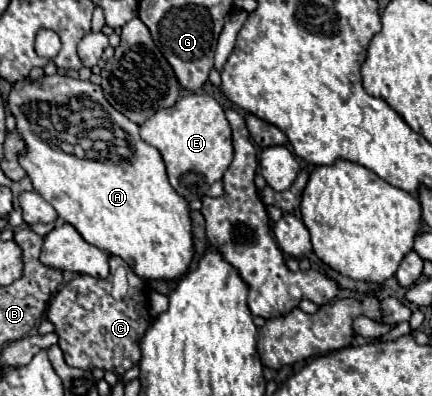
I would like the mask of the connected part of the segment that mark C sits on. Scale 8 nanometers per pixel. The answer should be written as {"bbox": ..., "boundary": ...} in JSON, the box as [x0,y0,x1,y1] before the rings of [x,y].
{"bbox":[47,270,149,376],"boundary":[[[127,270],[129,290],[123,300],[113,300],[111,280],[99,280],[93,276],[77,276],[65,284],[53,304],[47,310],[47,318],[55,324],[59,336],[59,348],[63,350],[65,362],[75,368],[111,370],[123,376],[131,366],[141,360],[141,338],[149,326],[149,288],[145,280]]]}

